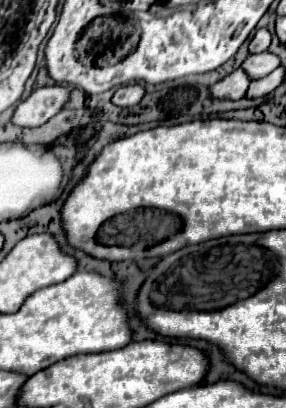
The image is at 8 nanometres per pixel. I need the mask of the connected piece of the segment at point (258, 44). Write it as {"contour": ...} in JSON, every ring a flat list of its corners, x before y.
{"contour":[[260,28,260,30,256,30,256,34,254,34,254,38,250,40,250,54,258,54,258,52,264,52,264,50,268,50,268,46,270,46,270,32,268,32,268,28]]}

